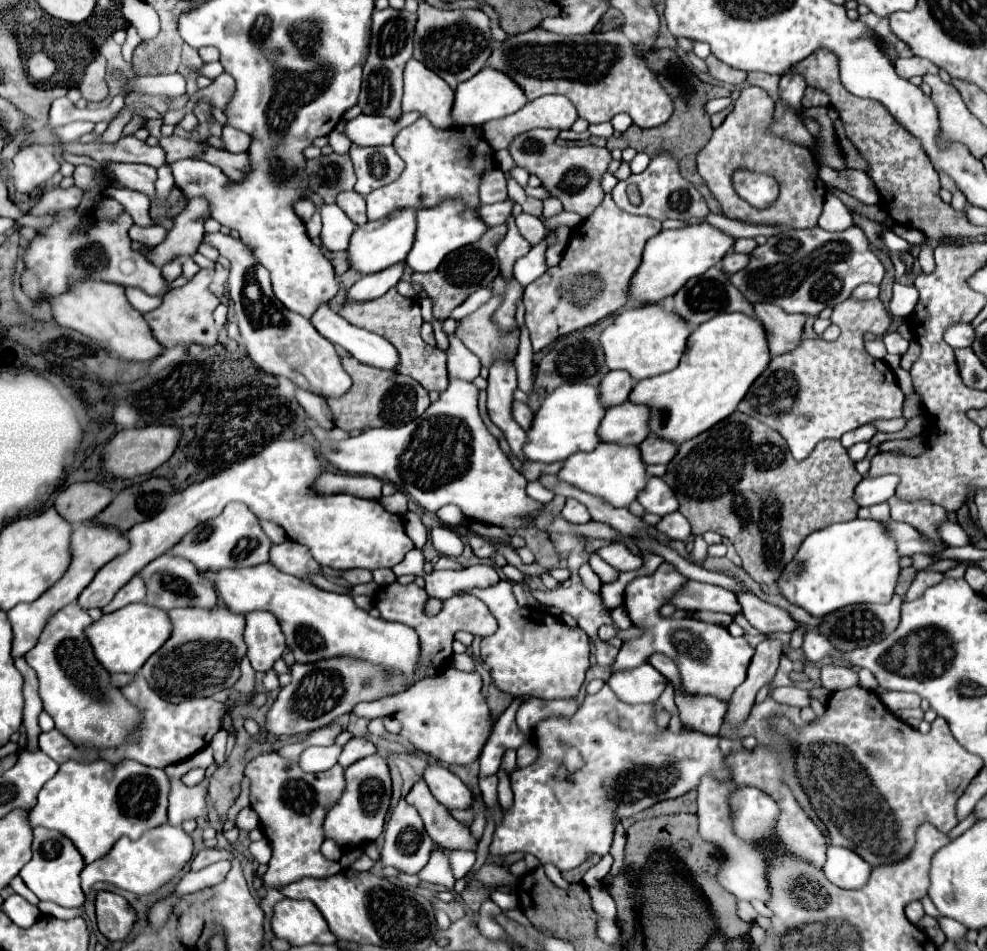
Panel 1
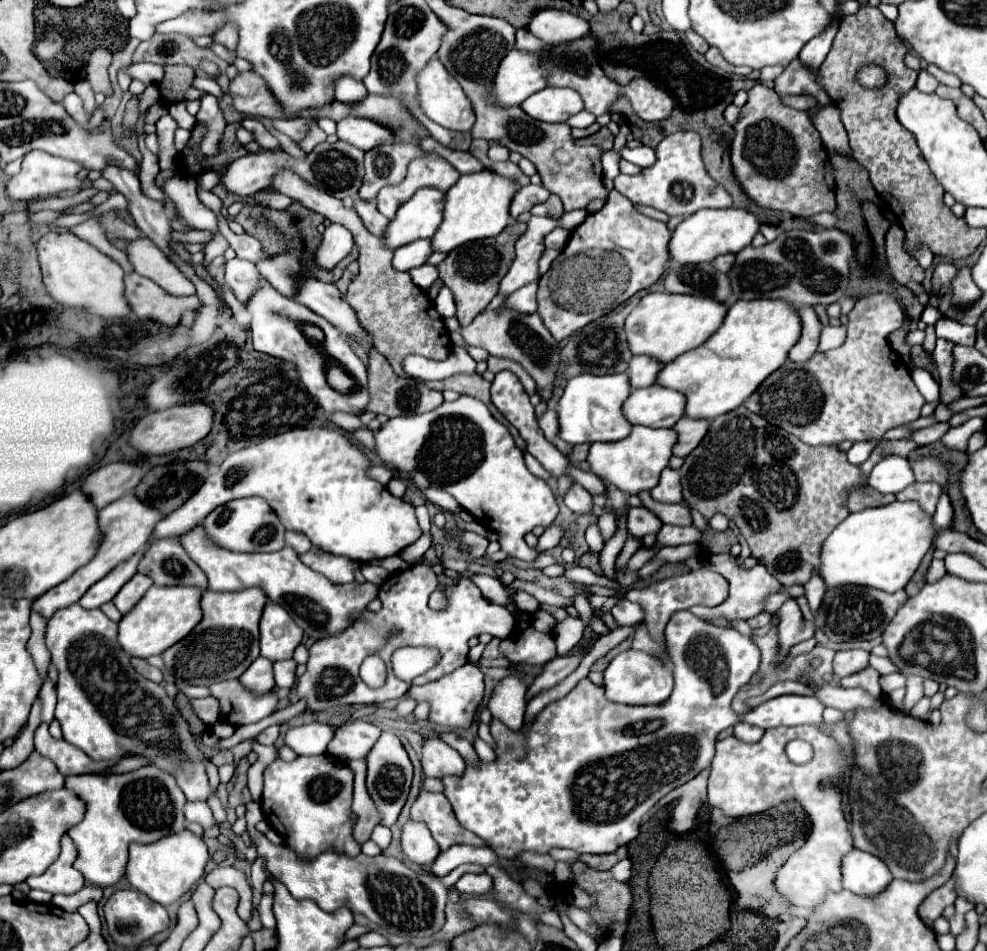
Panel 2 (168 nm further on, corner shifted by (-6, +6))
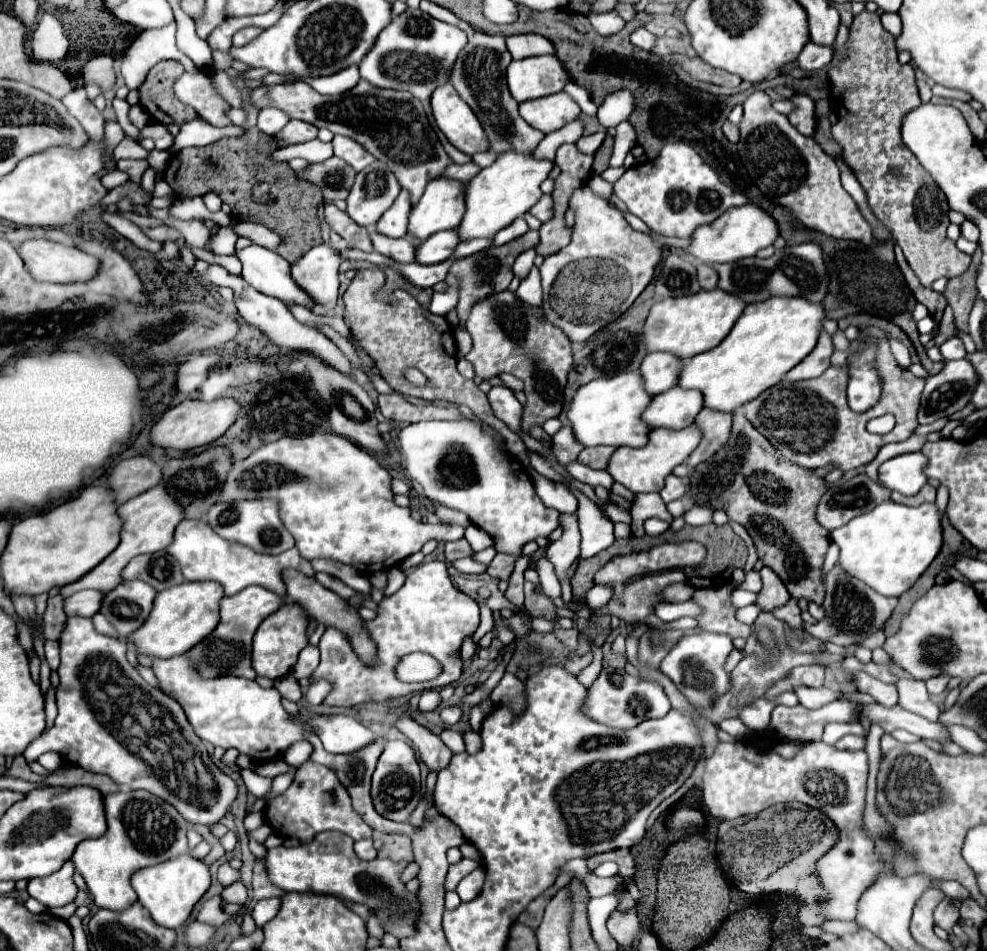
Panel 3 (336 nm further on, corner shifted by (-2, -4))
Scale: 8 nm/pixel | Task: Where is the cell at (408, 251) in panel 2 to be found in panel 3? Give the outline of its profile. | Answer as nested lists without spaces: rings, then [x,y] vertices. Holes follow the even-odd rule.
[[[443,230],[435,232],[431,238],[427,238],[419,248],[417,248],[417,262],[421,264],[437,264],[447,260],[453,252],[455,246],[459,244],[459,234],[455,230]]]

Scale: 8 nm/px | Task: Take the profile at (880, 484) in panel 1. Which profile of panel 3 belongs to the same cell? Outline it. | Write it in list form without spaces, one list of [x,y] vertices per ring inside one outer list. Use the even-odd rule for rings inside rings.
[[[921,452],[895,456],[895,458],[891,458],[891,460],[881,464],[879,482],[885,484],[889,490],[899,490],[901,494],[913,496],[929,480],[925,476],[927,462],[929,462],[927,456],[921,454]]]

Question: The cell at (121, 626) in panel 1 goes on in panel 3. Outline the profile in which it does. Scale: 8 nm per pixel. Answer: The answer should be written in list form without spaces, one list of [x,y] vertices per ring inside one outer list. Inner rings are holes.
[[[183,582],[171,590],[163,590],[155,598],[151,618],[129,638],[135,648],[153,658],[171,658],[189,652],[207,638],[219,624],[219,602],[223,598],[219,582]]]

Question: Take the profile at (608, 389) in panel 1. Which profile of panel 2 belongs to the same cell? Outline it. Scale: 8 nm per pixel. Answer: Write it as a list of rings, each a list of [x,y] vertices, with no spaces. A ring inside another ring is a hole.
[[[633,356],[629,370],[627,370],[631,388],[651,386],[655,382],[659,370],[661,370],[661,364],[655,364],[655,360],[651,360],[649,356]]]

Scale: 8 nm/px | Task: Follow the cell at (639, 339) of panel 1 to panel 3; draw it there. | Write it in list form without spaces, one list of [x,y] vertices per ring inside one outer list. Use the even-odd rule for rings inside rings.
[[[719,288],[713,290],[699,290],[697,294],[681,296],[681,298],[667,298],[657,302],[649,318],[645,322],[645,342],[649,352],[671,352],[683,360],[707,352],[715,348],[733,328],[741,312],[745,310],[745,302],[737,294],[727,294]]]

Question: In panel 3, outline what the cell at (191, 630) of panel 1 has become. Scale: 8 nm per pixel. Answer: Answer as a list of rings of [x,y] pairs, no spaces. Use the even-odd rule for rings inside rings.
[[[247,586],[235,596],[227,596],[221,602],[221,622],[211,636],[207,636],[201,644],[189,650],[189,658],[197,664],[197,670],[203,676],[219,676],[219,674],[241,674],[245,678],[255,680],[257,674],[251,668],[251,640],[257,626],[273,612],[277,612],[285,600],[279,594],[263,586]]]

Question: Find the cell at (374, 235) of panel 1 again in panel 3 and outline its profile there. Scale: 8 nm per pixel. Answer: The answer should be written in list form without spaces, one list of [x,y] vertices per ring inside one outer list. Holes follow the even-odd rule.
[[[435,178],[427,184],[425,194],[409,214],[409,234],[427,240],[439,230],[461,224],[465,212],[465,182]]]

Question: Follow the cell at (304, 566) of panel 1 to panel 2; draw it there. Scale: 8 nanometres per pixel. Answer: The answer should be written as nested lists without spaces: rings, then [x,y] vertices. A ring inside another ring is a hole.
[[[311,546],[311,550],[305,552],[305,554],[301,554],[299,558],[301,558],[301,562],[305,566],[309,566],[311,570],[323,574],[333,584],[353,582],[353,572],[355,572],[355,568],[359,568],[357,562],[347,560],[343,556],[327,554],[321,548],[317,548],[317,546]]]

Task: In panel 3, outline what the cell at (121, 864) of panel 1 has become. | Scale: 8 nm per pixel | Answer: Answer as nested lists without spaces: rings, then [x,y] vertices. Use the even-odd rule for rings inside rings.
[[[183,854],[171,862],[163,862],[163,866],[151,866],[149,870],[139,870],[133,874],[133,890],[139,896],[139,902],[149,910],[151,918],[165,928],[181,928],[189,920],[193,906],[211,886],[209,868],[189,854]]]

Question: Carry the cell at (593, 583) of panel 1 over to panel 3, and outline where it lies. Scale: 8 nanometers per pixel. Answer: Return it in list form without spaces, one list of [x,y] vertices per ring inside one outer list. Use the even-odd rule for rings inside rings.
[[[563,483],[575,494],[578,500],[578,522],[581,534],[581,554],[579,558],[591,558],[601,550],[609,548],[615,540],[613,536],[613,522],[587,498],[585,494],[568,483]]]

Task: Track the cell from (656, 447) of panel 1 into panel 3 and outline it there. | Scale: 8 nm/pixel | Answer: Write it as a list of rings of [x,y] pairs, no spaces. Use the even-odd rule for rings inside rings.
[[[703,408],[697,414],[695,424],[703,430],[703,440],[685,462],[689,468],[695,468],[697,464],[709,460],[723,444],[727,444],[729,434],[731,434],[731,424],[733,424],[733,412],[719,412],[713,408]]]

